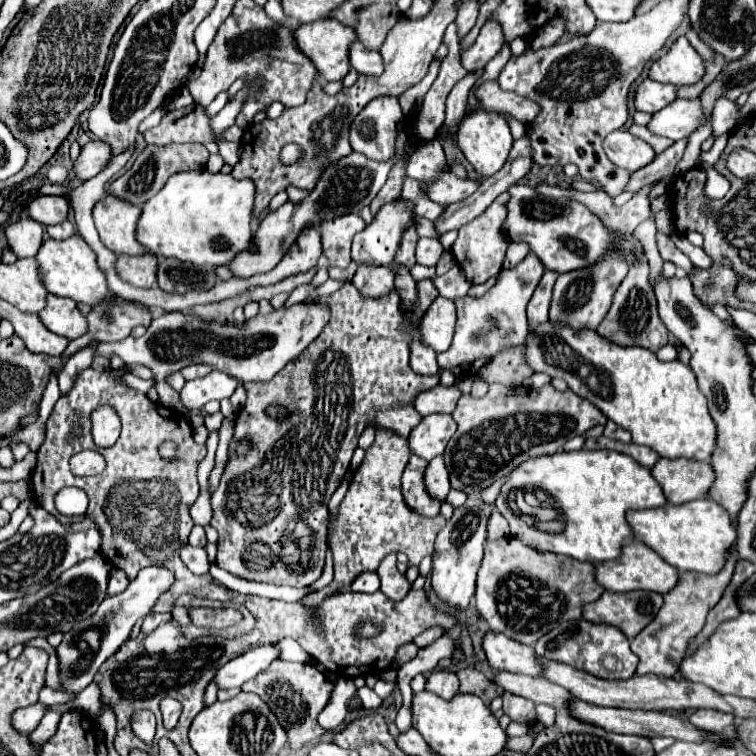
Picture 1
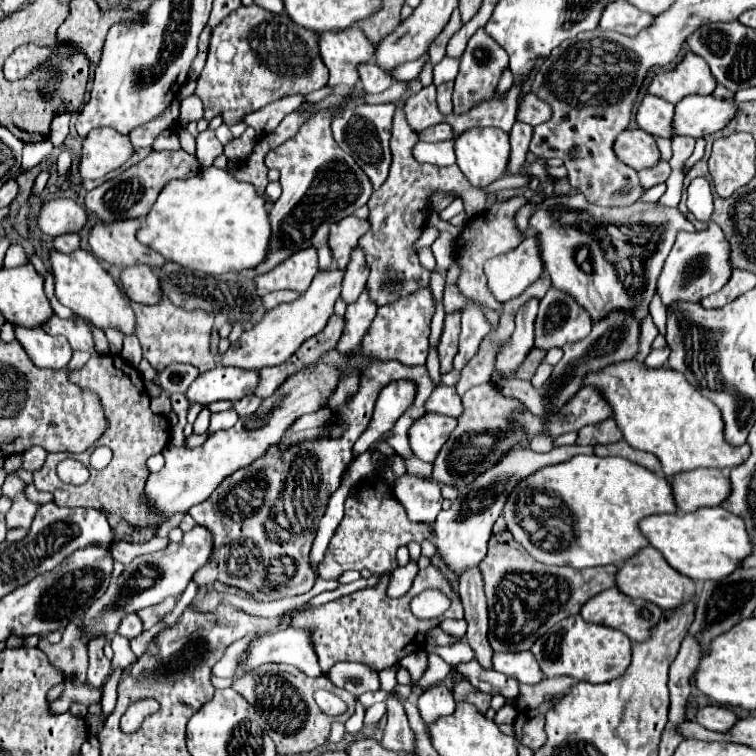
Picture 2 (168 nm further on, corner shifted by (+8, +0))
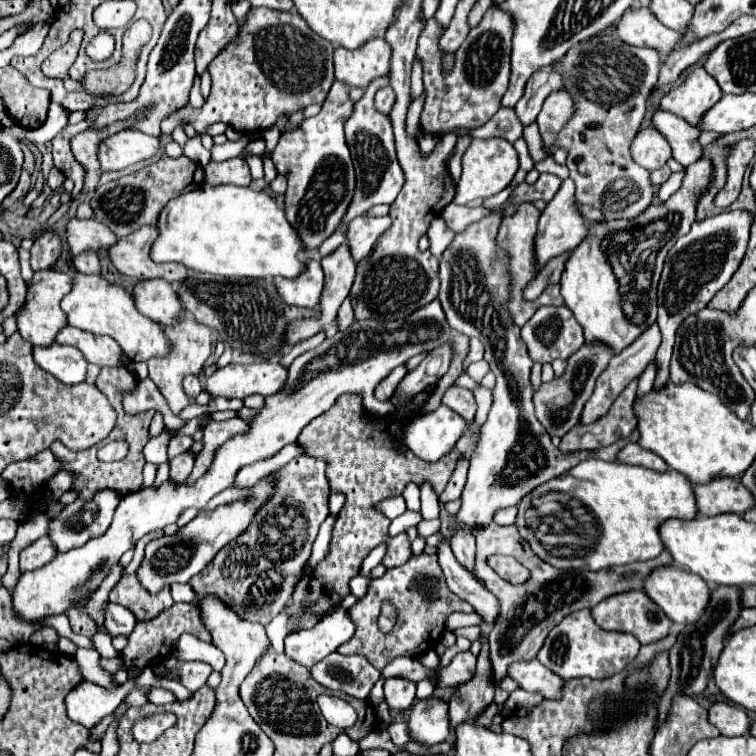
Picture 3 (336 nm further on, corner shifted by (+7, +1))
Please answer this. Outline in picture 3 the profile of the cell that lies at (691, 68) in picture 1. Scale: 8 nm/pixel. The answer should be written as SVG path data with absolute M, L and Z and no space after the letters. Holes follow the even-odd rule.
M695 68L679 86L669 90L661 98L661 108L667 112L675 112L685 118L689 124L697 124L697 120L723 96L721 88L707 76L705 68Z

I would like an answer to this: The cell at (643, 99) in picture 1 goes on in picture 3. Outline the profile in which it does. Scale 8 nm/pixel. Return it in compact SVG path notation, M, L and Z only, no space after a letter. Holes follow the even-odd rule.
M657 110L653 114L653 126L667 138L667 142L673 148L673 158L681 166L687 168L689 164L693 164L701 158L701 146L697 144L699 130L695 126L687 124L687 120L679 118L671 112Z

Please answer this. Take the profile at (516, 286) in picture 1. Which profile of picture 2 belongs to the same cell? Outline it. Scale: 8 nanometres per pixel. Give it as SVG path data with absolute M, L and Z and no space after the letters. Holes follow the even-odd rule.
M528 233L518 249L486 261L484 271L488 285L500 303L516 299L544 271L538 237L534 233Z

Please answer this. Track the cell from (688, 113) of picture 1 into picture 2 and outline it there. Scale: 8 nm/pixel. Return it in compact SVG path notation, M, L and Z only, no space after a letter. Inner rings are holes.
M684 97L676 105L674 115L674 133L676 135L690 135L690 137L704 137L724 129L730 121L738 117L738 105L734 99L720 99L720 97Z

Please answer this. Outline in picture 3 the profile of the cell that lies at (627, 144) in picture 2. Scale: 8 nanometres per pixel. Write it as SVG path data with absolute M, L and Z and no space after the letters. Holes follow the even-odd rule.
M649 126L649 128L637 132L635 140L631 142L631 156L639 166L653 172L653 170L665 166L665 162L671 158L671 146L659 134L659 130Z

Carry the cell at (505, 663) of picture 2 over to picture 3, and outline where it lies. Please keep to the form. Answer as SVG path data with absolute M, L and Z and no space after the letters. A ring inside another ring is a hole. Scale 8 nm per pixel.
M537 658L529 662L515 662L509 668L509 678L513 678L523 690L543 694L545 698L559 698L563 680L547 670Z

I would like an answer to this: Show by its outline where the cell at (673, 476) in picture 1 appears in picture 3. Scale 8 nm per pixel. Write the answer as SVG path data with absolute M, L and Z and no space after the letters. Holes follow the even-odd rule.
M711 480L711 484L695 484L695 502L701 516L721 512L743 514L755 506L753 494L739 480Z

